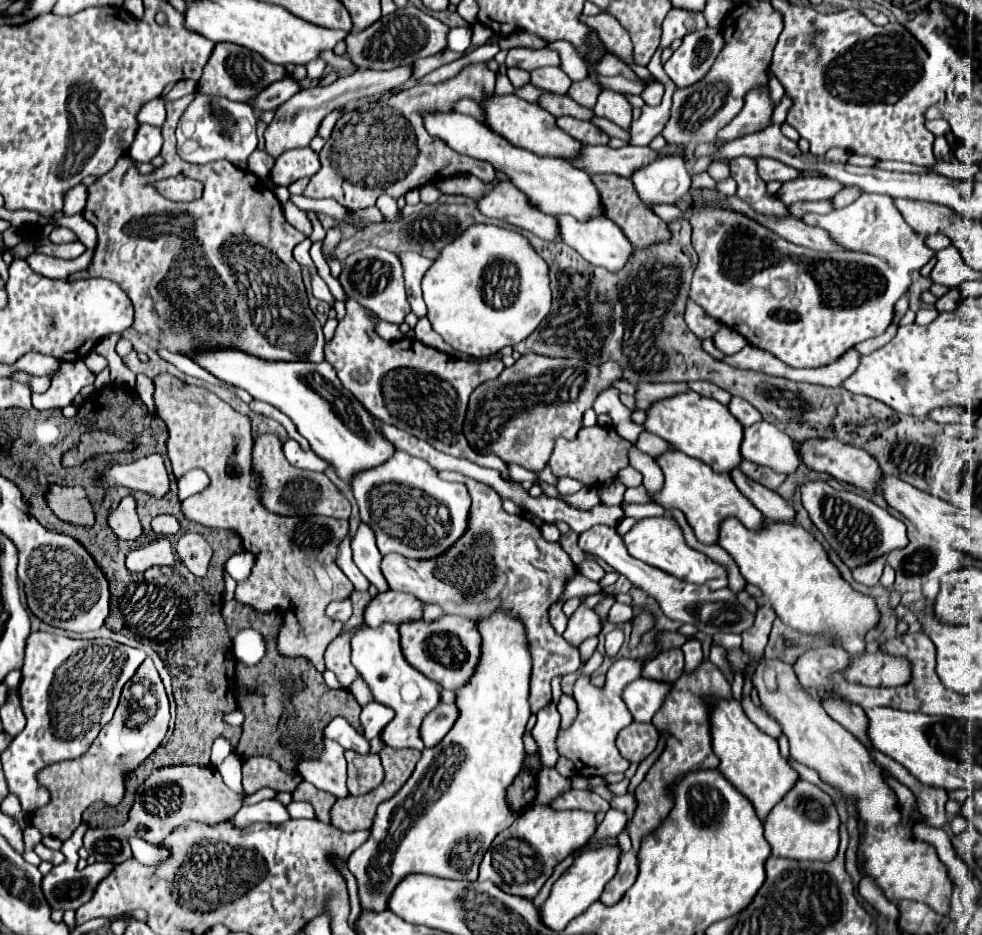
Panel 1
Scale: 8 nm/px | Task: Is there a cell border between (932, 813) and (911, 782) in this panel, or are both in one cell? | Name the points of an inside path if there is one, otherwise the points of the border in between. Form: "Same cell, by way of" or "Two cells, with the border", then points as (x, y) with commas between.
Same cell, by way of (925, 796)

